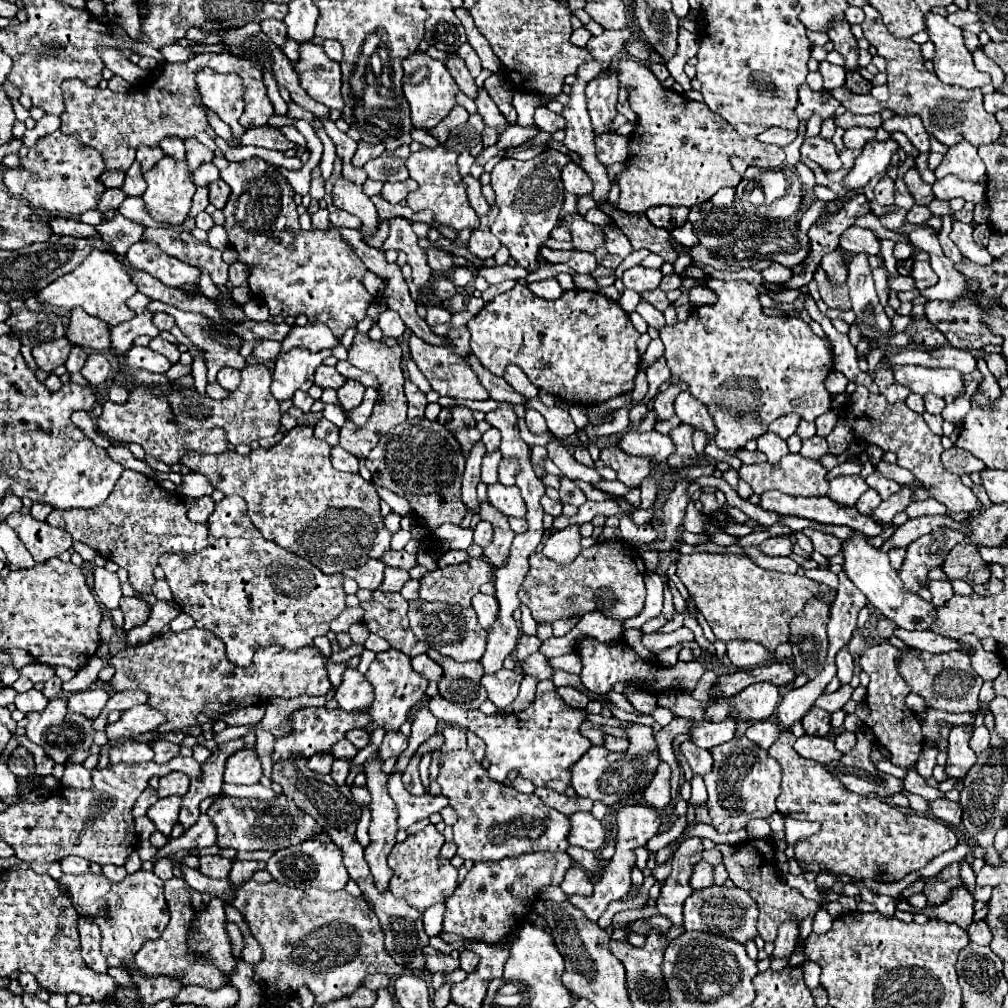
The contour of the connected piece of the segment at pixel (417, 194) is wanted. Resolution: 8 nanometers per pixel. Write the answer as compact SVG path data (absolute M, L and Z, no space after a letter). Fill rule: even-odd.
M437 146L437 148L421 148L419 152L413 152L405 166L409 170L409 176L419 184L419 188L415 192L409 192L407 196L407 204L413 210L433 210L435 212L435 222L443 224L443 226L451 226L457 232L463 228L477 228L479 226L479 218L475 214L475 210L471 208L469 200L467 200L467 192L465 192L465 184L459 176L457 170L457 152L449 150L445 146Z

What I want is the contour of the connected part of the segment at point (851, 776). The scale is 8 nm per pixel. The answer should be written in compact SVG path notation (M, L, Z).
M859 730L855 748L843 754L839 762L829 766L829 772L837 776L855 794L869 796L873 792L879 798L891 798L893 794L903 792L903 780L891 774L883 774L875 768L869 758L873 746L873 738L867 732Z

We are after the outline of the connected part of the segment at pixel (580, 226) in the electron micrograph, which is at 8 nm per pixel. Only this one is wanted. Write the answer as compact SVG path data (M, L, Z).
M567 214L561 224L571 230L575 248L585 250L585 252L593 252L597 246L605 246L605 240L601 234L603 228L589 224L581 214Z

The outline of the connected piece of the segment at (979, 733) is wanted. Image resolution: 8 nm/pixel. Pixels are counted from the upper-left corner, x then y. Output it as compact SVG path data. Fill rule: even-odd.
M977 726L971 736L971 748L979 754L989 746L989 730L985 726Z

